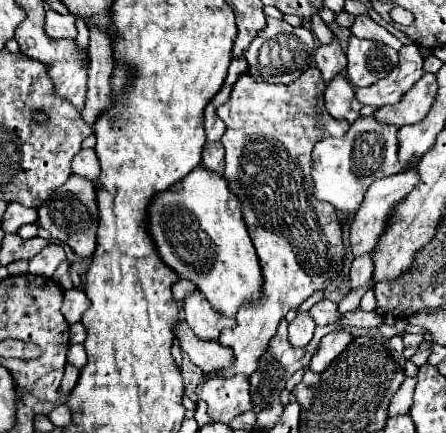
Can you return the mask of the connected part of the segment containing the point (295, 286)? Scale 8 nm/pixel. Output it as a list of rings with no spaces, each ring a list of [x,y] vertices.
[[[318,67],[306,69],[294,83],[290,85],[270,85],[256,83],[250,75],[242,73],[232,87],[232,93],[224,105],[218,107],[218,117],[226,123],[226,133],[222,137],[222,145],[226,149],[226,169],[224,177],[228,179],[230,191],[242,203],[242,215],[250,233],[250,239],[256,247],[262,275],[264,275],[264,295],[262,301],[254,307],[240,309],[236,315],[238,325],[234,329],[226,329],[220,333],[218,341],[234,349],[236,361],[230,369],[220,371],[218,375],[232,377],[238,373],[252,375],[256,371],[258,359],[264,353],[270,337],[276,333],[280,319],[296,305],[304,303],[314,291],[324,289],[342,269],[344,257],[344,241],[340,231],[340,221],[336,217],[336,209],[330,203],[322,203],[312,193],[312,147],[324,137],[342,137],[350,123],[344,119],[334,119],[324,107],[324,83],[322,75],[318,75]]]

